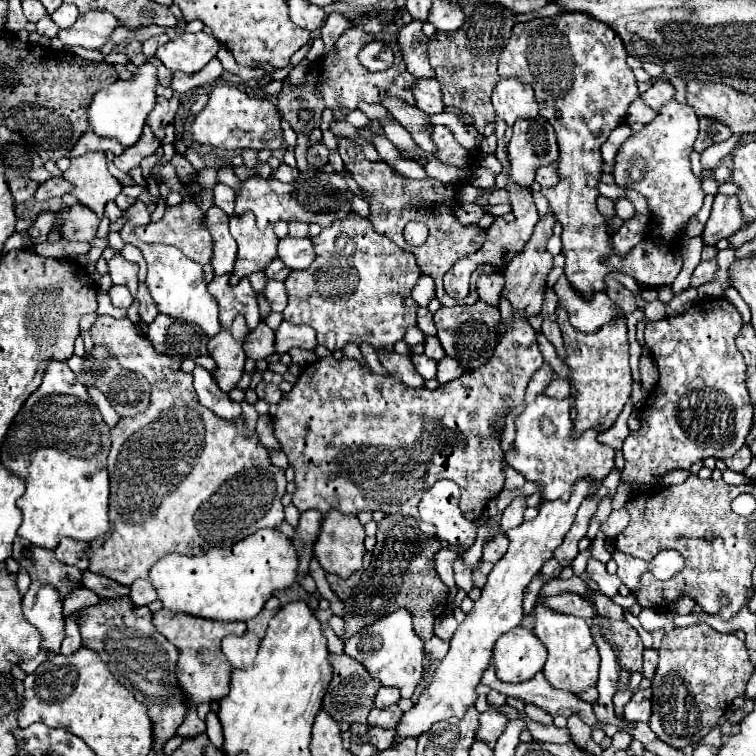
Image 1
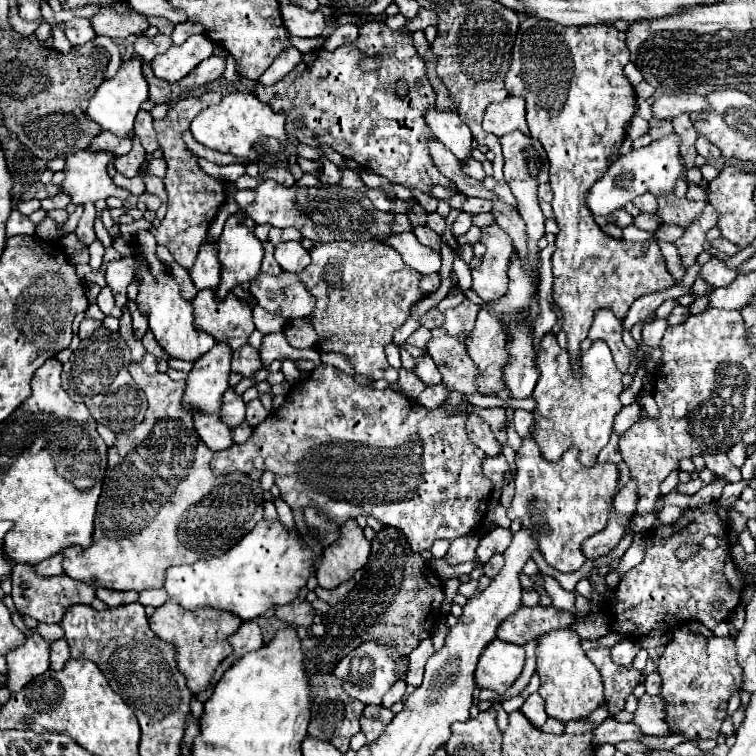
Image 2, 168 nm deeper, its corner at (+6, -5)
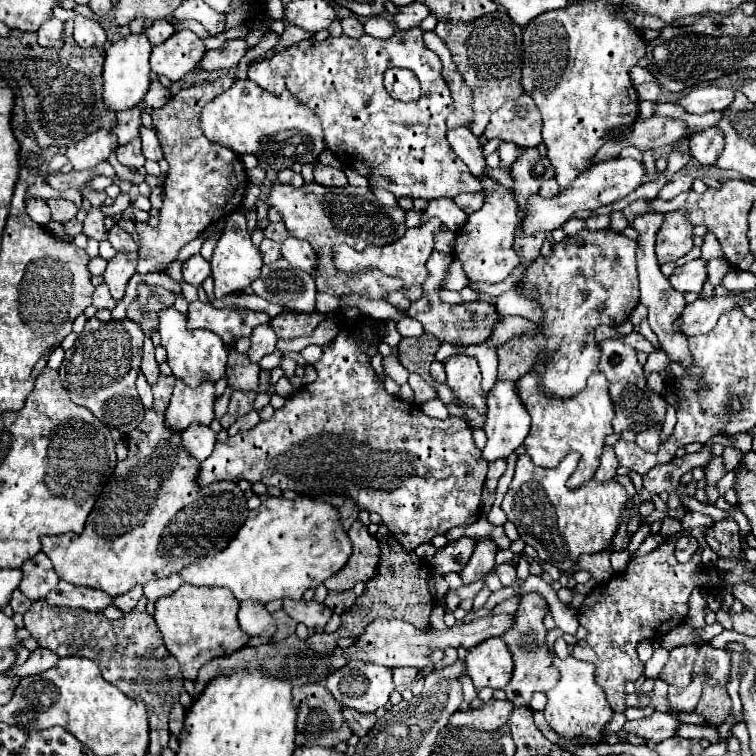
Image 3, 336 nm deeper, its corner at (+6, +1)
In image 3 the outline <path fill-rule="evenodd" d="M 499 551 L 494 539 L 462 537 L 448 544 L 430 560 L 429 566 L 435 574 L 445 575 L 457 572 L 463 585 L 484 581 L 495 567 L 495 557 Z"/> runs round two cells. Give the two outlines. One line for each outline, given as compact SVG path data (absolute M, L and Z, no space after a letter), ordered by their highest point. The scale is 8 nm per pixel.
M462 537L456 541L448 541L448 544L440 550L430 560L429 566L435 574L445 575L451 572L459 573L465 566L476 547L477 539L472 537Z
M483 537L477 539L474 553L469 562L463 566L459 572L463 585L469 585L473 582L484 581L484 578L490 574L495 567L495 557L499 551L494 539Z

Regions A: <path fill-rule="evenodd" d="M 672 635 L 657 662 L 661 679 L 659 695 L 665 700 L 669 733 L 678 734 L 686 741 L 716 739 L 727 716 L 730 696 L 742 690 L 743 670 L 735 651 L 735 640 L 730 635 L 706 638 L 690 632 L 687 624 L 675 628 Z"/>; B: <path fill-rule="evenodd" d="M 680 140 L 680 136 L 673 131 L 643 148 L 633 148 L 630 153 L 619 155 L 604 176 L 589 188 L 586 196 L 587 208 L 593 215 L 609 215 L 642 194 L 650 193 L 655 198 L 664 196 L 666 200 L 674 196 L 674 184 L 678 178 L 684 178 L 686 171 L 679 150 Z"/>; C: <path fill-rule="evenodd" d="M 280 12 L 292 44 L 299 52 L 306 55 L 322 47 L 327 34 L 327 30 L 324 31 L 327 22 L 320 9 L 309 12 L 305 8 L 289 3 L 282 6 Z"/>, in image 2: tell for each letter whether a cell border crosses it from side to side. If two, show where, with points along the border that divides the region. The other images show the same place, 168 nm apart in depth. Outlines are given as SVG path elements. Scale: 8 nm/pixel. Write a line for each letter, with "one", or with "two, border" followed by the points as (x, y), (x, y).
A: one
B: one
C: two, border (290, 35), (300, 37), (325, 35)

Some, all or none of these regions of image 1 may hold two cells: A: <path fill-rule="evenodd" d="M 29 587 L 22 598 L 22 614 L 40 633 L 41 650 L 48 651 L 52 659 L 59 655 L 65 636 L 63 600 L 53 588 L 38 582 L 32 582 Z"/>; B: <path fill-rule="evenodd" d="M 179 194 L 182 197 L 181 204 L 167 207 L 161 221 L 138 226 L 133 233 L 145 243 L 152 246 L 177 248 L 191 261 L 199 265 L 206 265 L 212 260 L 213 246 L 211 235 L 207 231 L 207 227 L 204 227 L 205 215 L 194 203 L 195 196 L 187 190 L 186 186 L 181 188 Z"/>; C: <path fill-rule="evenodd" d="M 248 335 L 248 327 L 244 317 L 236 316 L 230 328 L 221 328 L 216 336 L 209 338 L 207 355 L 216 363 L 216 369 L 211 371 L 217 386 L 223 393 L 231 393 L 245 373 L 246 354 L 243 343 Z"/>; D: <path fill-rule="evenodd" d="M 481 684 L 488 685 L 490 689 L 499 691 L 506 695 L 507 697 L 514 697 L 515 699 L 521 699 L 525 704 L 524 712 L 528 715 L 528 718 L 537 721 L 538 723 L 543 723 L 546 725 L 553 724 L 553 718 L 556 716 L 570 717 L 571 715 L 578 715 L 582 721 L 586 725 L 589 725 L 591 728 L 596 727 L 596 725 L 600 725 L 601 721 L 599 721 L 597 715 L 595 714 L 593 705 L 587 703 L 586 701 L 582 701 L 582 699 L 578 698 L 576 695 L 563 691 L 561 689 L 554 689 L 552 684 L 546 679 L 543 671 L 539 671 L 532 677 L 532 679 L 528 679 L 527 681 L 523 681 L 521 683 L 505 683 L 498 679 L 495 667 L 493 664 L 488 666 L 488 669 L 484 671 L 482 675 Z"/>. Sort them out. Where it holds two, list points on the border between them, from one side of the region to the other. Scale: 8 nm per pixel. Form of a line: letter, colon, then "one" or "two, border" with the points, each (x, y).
A: one
B: one
C: one
D: two, border (525, 704), (530, 702), (536, 704), (543, 708), (552, 718)

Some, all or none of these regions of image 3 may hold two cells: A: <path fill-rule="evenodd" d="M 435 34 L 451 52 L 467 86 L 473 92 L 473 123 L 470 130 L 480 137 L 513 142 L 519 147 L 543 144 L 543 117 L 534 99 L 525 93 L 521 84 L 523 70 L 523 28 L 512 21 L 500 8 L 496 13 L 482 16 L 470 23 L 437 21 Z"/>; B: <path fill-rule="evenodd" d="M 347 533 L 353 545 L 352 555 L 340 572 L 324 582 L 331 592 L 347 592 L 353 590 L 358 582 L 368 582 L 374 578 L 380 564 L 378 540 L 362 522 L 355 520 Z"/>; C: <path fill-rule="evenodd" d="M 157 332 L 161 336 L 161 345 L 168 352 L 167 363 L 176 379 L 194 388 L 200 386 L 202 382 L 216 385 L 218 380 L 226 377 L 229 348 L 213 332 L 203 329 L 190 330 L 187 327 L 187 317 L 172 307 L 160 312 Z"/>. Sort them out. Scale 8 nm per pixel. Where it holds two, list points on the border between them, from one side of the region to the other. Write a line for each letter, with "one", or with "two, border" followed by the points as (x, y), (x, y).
A: two, border (524, 93), (522, 92), (504, 102), (490, 116), (483, 129), (483, 134)
B: one
C: one

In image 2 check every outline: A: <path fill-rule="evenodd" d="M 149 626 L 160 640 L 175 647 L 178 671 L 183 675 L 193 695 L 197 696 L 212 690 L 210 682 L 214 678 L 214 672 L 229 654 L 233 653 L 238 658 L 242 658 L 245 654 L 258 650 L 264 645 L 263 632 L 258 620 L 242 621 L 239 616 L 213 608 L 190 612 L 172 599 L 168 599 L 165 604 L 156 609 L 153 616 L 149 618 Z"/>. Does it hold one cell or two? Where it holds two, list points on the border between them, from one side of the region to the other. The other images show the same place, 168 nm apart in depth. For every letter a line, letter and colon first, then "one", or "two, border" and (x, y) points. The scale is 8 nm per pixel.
A: two, border (243, 621), (227, 639), (233, 652)

